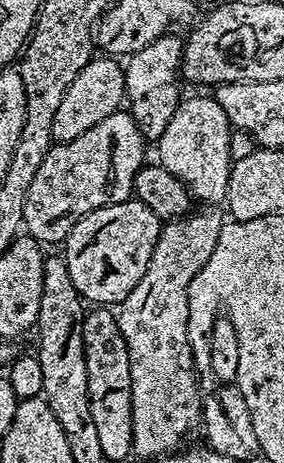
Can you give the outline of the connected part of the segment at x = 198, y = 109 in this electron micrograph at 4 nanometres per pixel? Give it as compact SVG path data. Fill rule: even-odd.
M214 95L191 96L179 101L176 113L173 114L162 137L157 141L159 147L158 163L165 170L171 171L190 191L196 201L203 204L220 204L222 205L227 198L227 187L230 182L232 170L233 155L231 156L231 132L233 125L227 116L223 107L215 101Z

